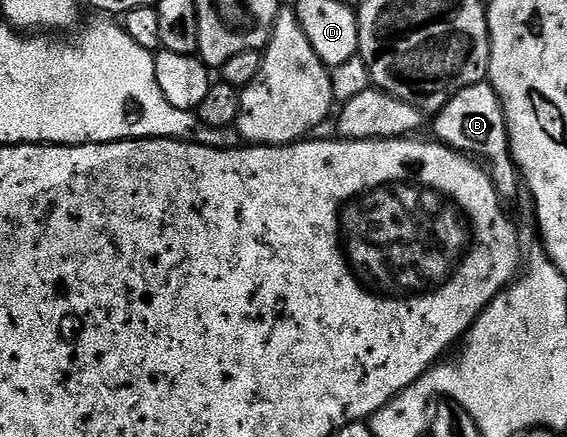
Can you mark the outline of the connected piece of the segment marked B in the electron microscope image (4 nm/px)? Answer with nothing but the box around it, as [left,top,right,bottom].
[433,81,521,202]

